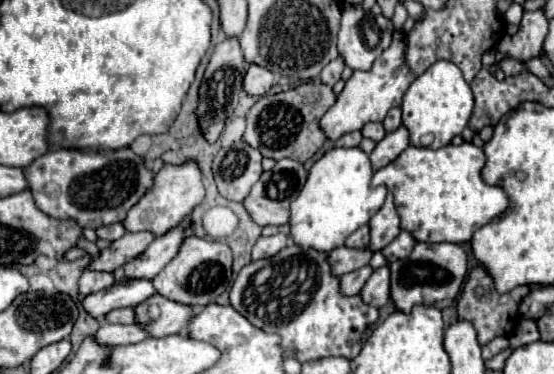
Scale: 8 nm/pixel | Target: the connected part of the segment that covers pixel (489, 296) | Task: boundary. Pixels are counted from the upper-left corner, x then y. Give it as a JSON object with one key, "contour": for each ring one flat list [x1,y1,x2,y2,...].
{"contour":[[477,266,471,270,471,274,463,286,463,292,461,292,461,298,457,304,457,312,459,312,459,318,469,320,477,328,479,342,485,344,497,336,507,336,513,330,513,322,519,316,519,304,521,304,523,296,527,296,527,294,529,294,529,286,517,286,507,294,499,294,495,290,495,282,493,282,491,274,483,266]]}

